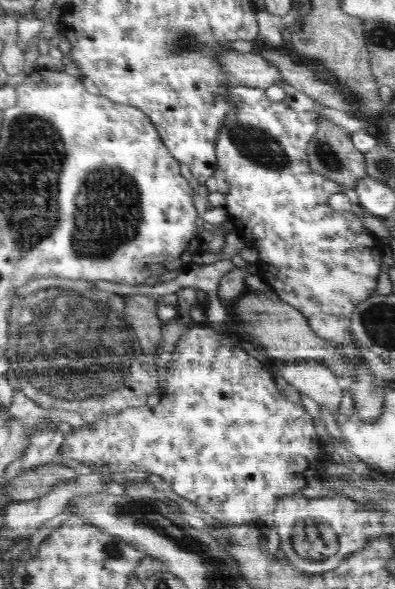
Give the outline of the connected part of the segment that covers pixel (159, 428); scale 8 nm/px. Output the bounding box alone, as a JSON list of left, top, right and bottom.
[57,321,330,526]

